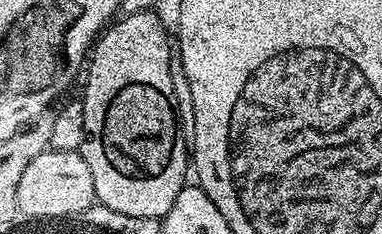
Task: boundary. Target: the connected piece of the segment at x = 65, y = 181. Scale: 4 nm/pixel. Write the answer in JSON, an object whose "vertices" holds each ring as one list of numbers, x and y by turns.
{"vertices":[[48,149,33,157,21,181,17,184,17,205,26,208,31,214,62,214,67,211,82,216,96,202,93,189,93,173,85,165,79,151,57,151]]}

